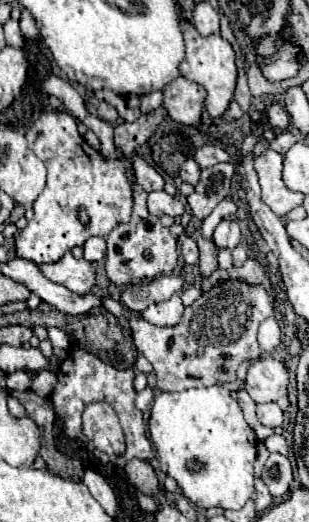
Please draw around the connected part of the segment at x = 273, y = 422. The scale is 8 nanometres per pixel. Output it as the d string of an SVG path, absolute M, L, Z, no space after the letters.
M268 402L268 404L258 404L256 406L256 416L258 420L268 426L268 428L276 428L282 426L282 410L276 402Z

